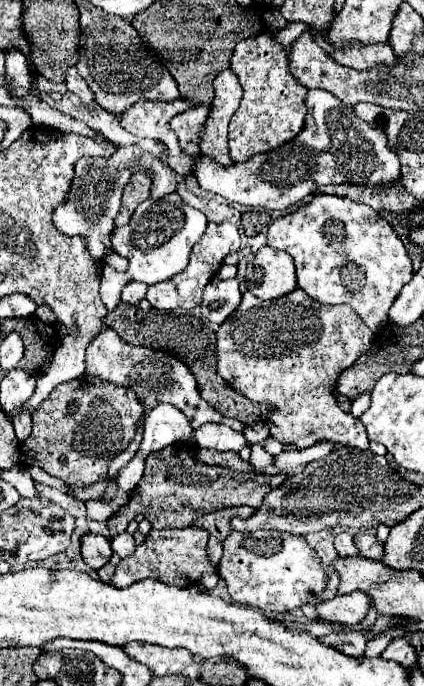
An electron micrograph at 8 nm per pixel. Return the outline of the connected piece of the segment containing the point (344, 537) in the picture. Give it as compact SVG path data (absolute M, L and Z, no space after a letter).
M342 532L342 534L336 536L334 546L336 546L336 550L338 550L338 554L340 554L342 558L346 558L346 556L358 556L358 550L356 550L356 544L354 544L352 538L354 538L354 536L348 534L348 532Z

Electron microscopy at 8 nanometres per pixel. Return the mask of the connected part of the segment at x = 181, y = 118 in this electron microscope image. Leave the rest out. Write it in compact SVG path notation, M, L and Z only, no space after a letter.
M194 106L192 110L174 116L170 122L172 130L180 140L182 150L192 158L200 156L200 134L204 122L208 120L208 114L210 114L210 106Z

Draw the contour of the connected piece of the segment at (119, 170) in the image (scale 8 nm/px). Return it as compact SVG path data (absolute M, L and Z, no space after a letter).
M120 146L116 154L110 158L84 158L76 162L76 172L72 180L72 190L64 206L54 210L54 224L66 236L80 236L84 234L90 256L94 260L102 260L106 254L112 252L110 234L114 232L114 218L120 210L122 190L128 184L128 178L142 170L158 170L164 164L152 158L152 154L140 150L138 146Z

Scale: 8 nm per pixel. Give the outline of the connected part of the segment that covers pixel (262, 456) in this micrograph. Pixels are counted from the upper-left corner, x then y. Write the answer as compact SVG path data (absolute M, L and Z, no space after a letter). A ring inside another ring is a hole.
M258 442L258 444L254 444L254 446L252 446L252 456L250 456L250 462L256 466L256 472L260 472L260 470L264 470L266 466L272 466L274 456L272 456L272 454L268 454L268 452L264 450L262 442Z

